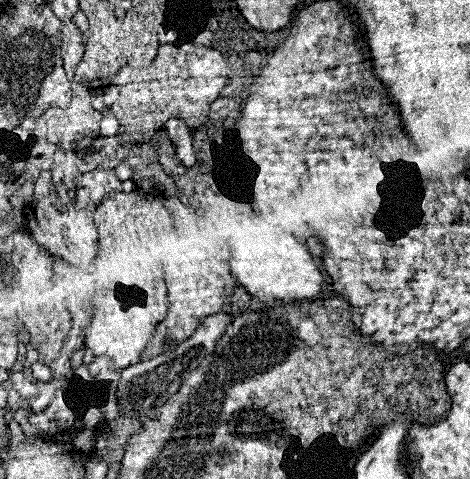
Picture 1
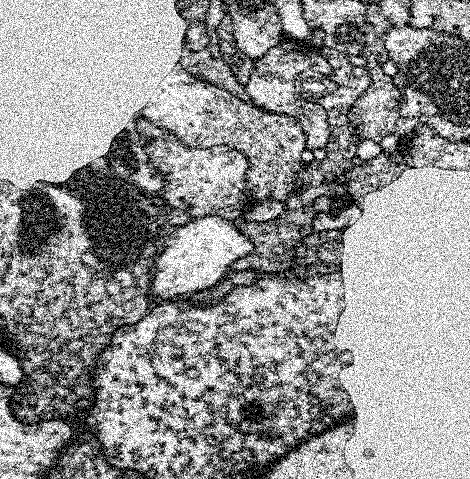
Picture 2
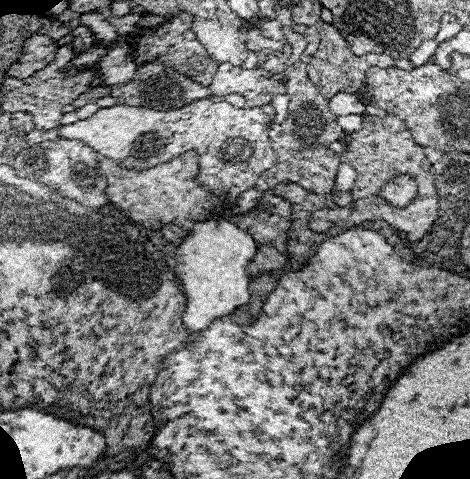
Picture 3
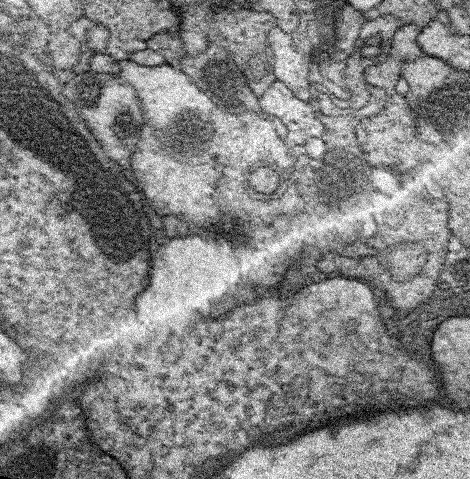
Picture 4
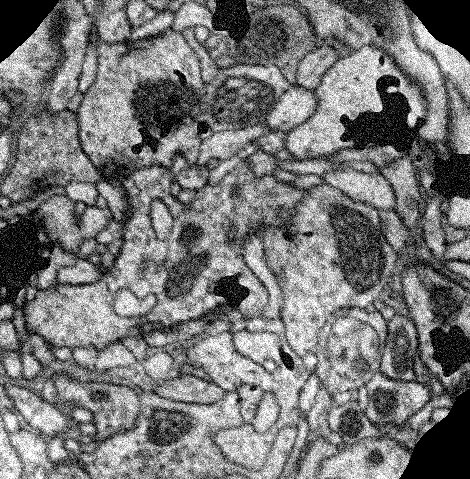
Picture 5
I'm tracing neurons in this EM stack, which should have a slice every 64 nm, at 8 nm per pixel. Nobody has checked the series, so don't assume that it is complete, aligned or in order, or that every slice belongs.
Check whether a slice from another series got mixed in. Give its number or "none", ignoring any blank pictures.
5

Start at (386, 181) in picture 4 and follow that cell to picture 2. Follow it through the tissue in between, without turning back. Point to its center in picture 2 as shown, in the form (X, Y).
(369, 150)

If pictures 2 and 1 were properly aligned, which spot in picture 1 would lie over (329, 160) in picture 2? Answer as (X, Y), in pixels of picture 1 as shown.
(125, 161)

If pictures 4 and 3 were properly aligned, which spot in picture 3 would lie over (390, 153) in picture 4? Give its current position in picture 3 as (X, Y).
(341, 78)

